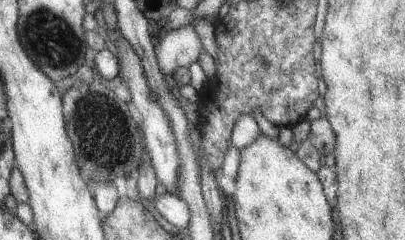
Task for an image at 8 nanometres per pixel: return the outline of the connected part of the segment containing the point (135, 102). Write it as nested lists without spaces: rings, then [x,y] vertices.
[[[122,35],[121,38],[115,41],[115,46],[118,53],[119,66],[121,66],[119,76],[123,77],[128,87],[129,97],[127,103],[137,118],[137,122],[142,125],[144,130],[142,134],[145,137],[145,149],[153,166],[156,181],[162,183],[167,192],[176,195],[175,180],[177,179],[177,174],[180,174],[180,155],[176,150],[176,141],[172,136],[168,117],[155,99],[150,99],[150,87],[145,79],[144,69],[141,67],[140,58],[137,57],[136,50],[129,45],[129,42]]]

